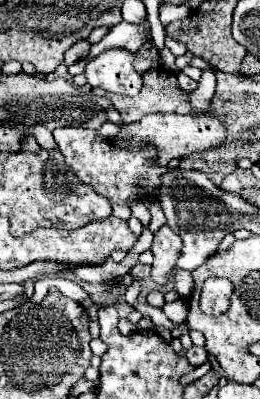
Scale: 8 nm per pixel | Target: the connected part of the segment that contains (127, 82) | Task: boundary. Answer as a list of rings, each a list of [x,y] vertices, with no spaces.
[[[123,47],[103,51],[97,59],[85,67],[85,77],[91,87],[99,87],[111,93],[137,95],[141,89],[141,75],[133,67],[135,53]]]

